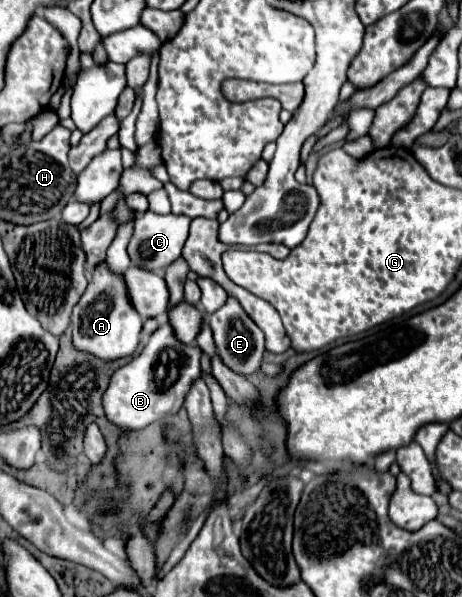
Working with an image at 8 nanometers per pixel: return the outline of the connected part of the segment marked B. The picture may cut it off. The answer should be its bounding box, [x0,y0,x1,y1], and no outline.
[103,322,201,430]

